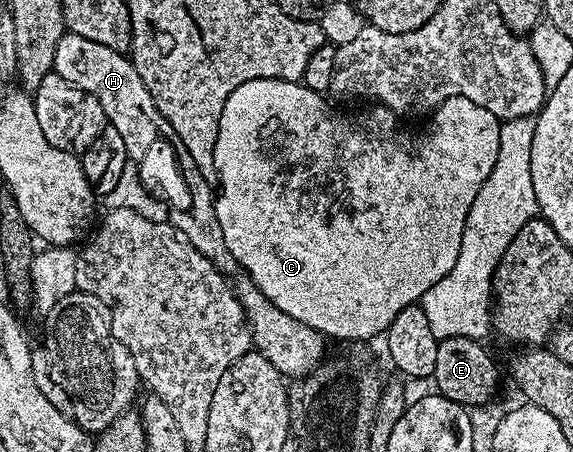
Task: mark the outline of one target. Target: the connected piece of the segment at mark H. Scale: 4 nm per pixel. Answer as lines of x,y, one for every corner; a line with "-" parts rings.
67,31
57,44
54,71
76,85
83,95
92,95
99,101
109,127
120,134
127,157
131,161
141,160
153,142
162,138
168,140
174,134
171,124
160,113
151,92
140,78
133,59
125,53

